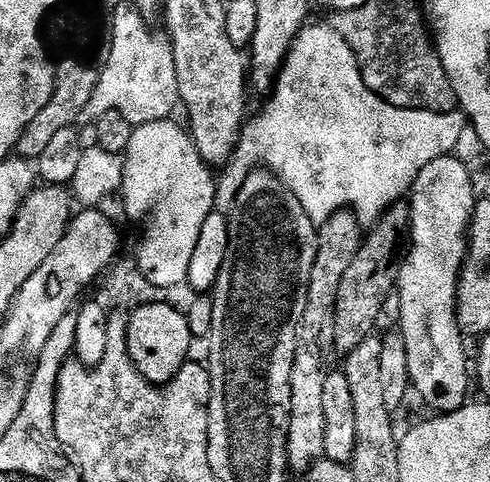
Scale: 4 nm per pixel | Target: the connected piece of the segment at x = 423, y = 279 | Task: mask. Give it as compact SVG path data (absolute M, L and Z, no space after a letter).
M458 155L432 159L424 171L418 173L414 188L408 194L410 207L409 249L401 262L396 282L398 317L402 320L400 332L408 347L408 375L413 392L419 393L434 408L435 414L454 413L468 403L466 397L472 385L472 365L466 362L464 334L458 325L458 281L466 264L470 226L474 219L474 181L470 169Z

